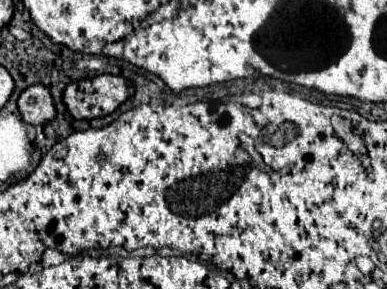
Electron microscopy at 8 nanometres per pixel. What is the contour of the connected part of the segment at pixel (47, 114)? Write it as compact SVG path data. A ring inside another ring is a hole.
M36 84L36 86L28 86L20 96L18 96L18 110L22 114L22 120L26 124L46 124L56 116L54 104L52 104L52 96L50 92Z

